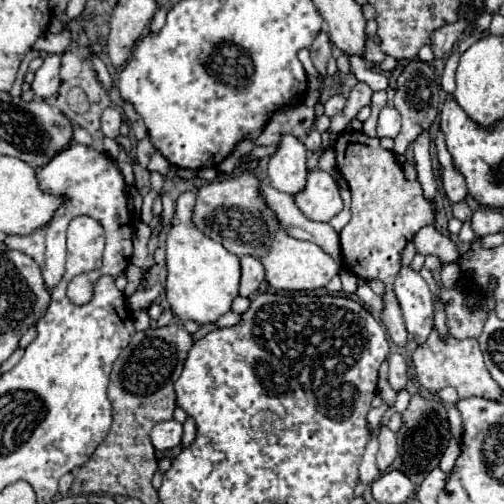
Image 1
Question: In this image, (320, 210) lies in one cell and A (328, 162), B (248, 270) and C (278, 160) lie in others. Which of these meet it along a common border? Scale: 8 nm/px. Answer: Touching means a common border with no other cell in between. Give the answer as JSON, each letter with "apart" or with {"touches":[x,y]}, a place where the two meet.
{"A":{"touches":[324,171]},"B":"apart","C":{"touches":[304,185]}}

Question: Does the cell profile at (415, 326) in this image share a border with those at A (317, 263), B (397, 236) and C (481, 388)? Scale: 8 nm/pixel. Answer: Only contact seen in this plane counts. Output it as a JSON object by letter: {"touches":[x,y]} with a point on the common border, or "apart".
{"A":"apart","B":{"touches":[399,304]},"C":{"touches":[426,338]}}

